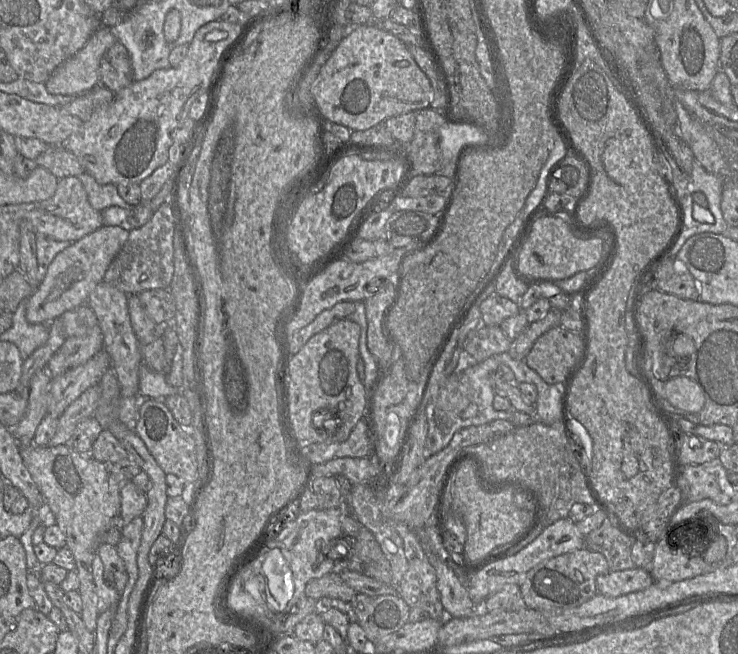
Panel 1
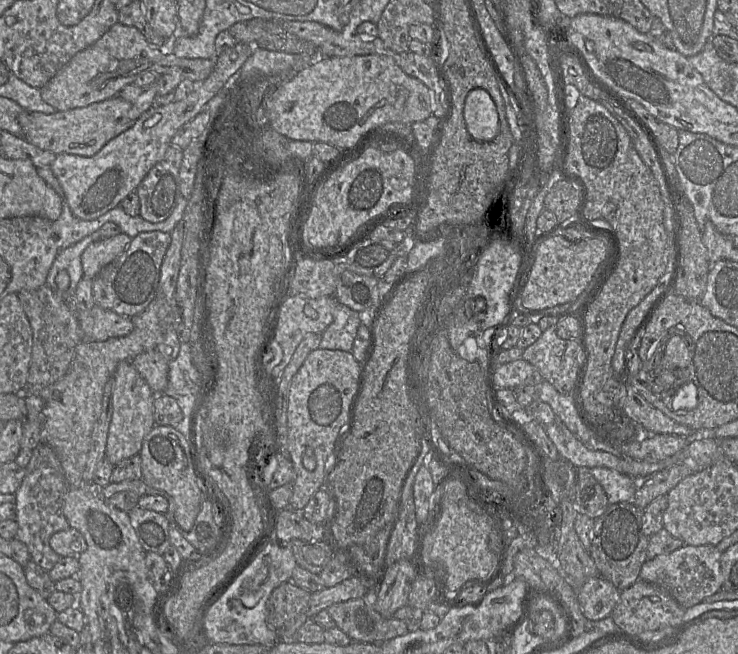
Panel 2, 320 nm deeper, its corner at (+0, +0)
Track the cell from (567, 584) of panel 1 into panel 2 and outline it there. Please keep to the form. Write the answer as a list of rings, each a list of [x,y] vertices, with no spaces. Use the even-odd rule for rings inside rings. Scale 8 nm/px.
[[[602,576],[589,578],[576,590],[582,613],[591,621],[610,616],[620,600],[620,593],[620,590]]]

